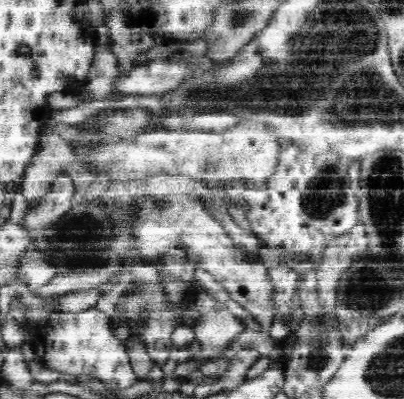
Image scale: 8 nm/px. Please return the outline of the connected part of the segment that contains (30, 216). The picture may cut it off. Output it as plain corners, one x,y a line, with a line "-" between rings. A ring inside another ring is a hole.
57,173
51,190
39,200
39,204
25,213
23,224
28,231
38,231
60,221
74,204
77,196
73,179
66,173

